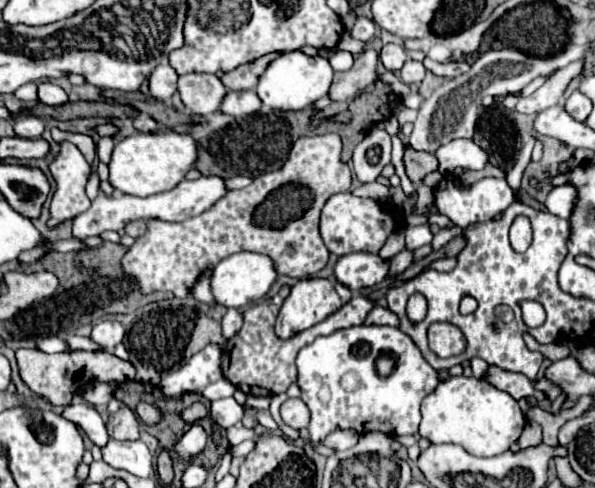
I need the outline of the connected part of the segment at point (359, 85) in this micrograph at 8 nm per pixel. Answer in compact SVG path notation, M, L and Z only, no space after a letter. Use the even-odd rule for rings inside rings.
M366 48L354 60L354 66L350 70L334 74L334 82L332 82L330 92L328 92L330 98L332 100L348 100L356 92L374 84L376 78L378 78L376 64L378 64L378 54L372 48Z

